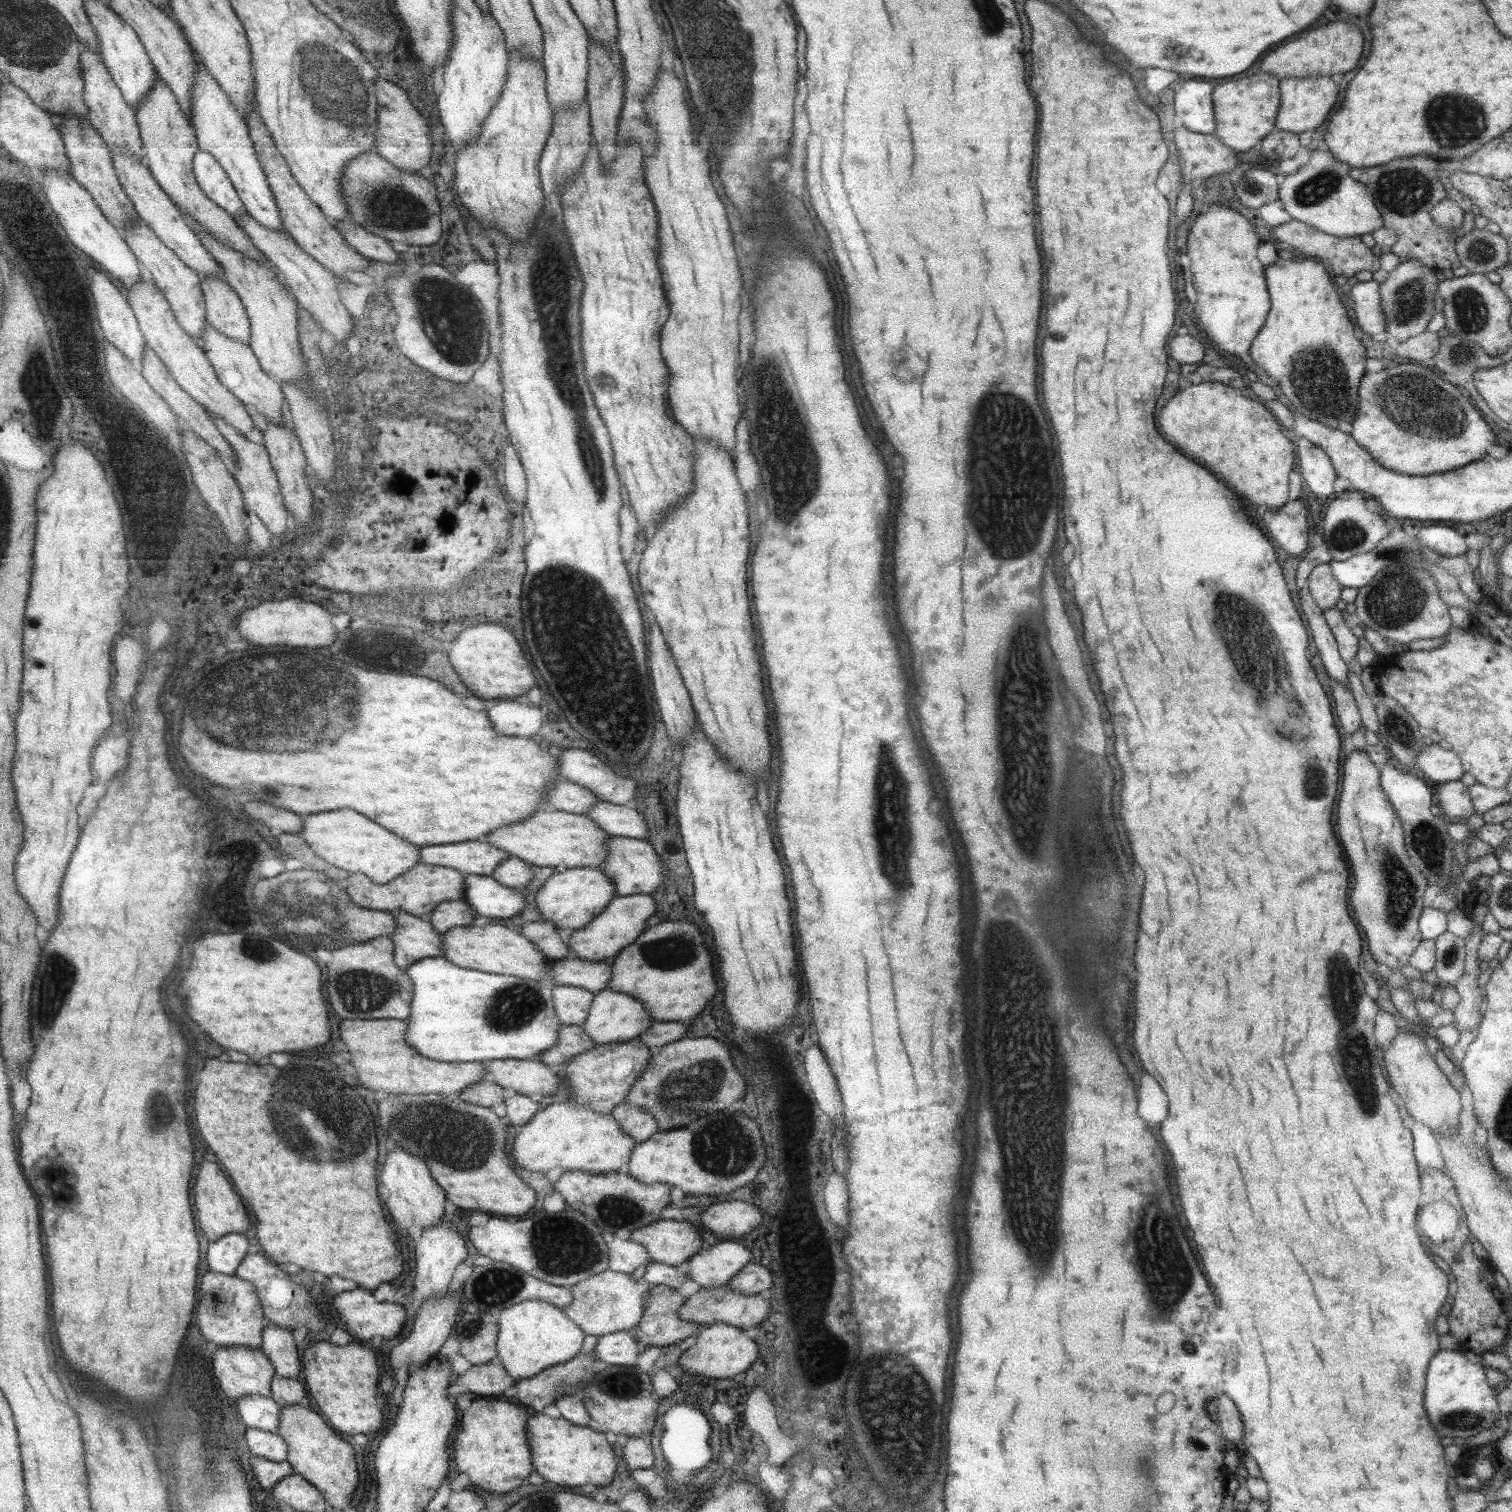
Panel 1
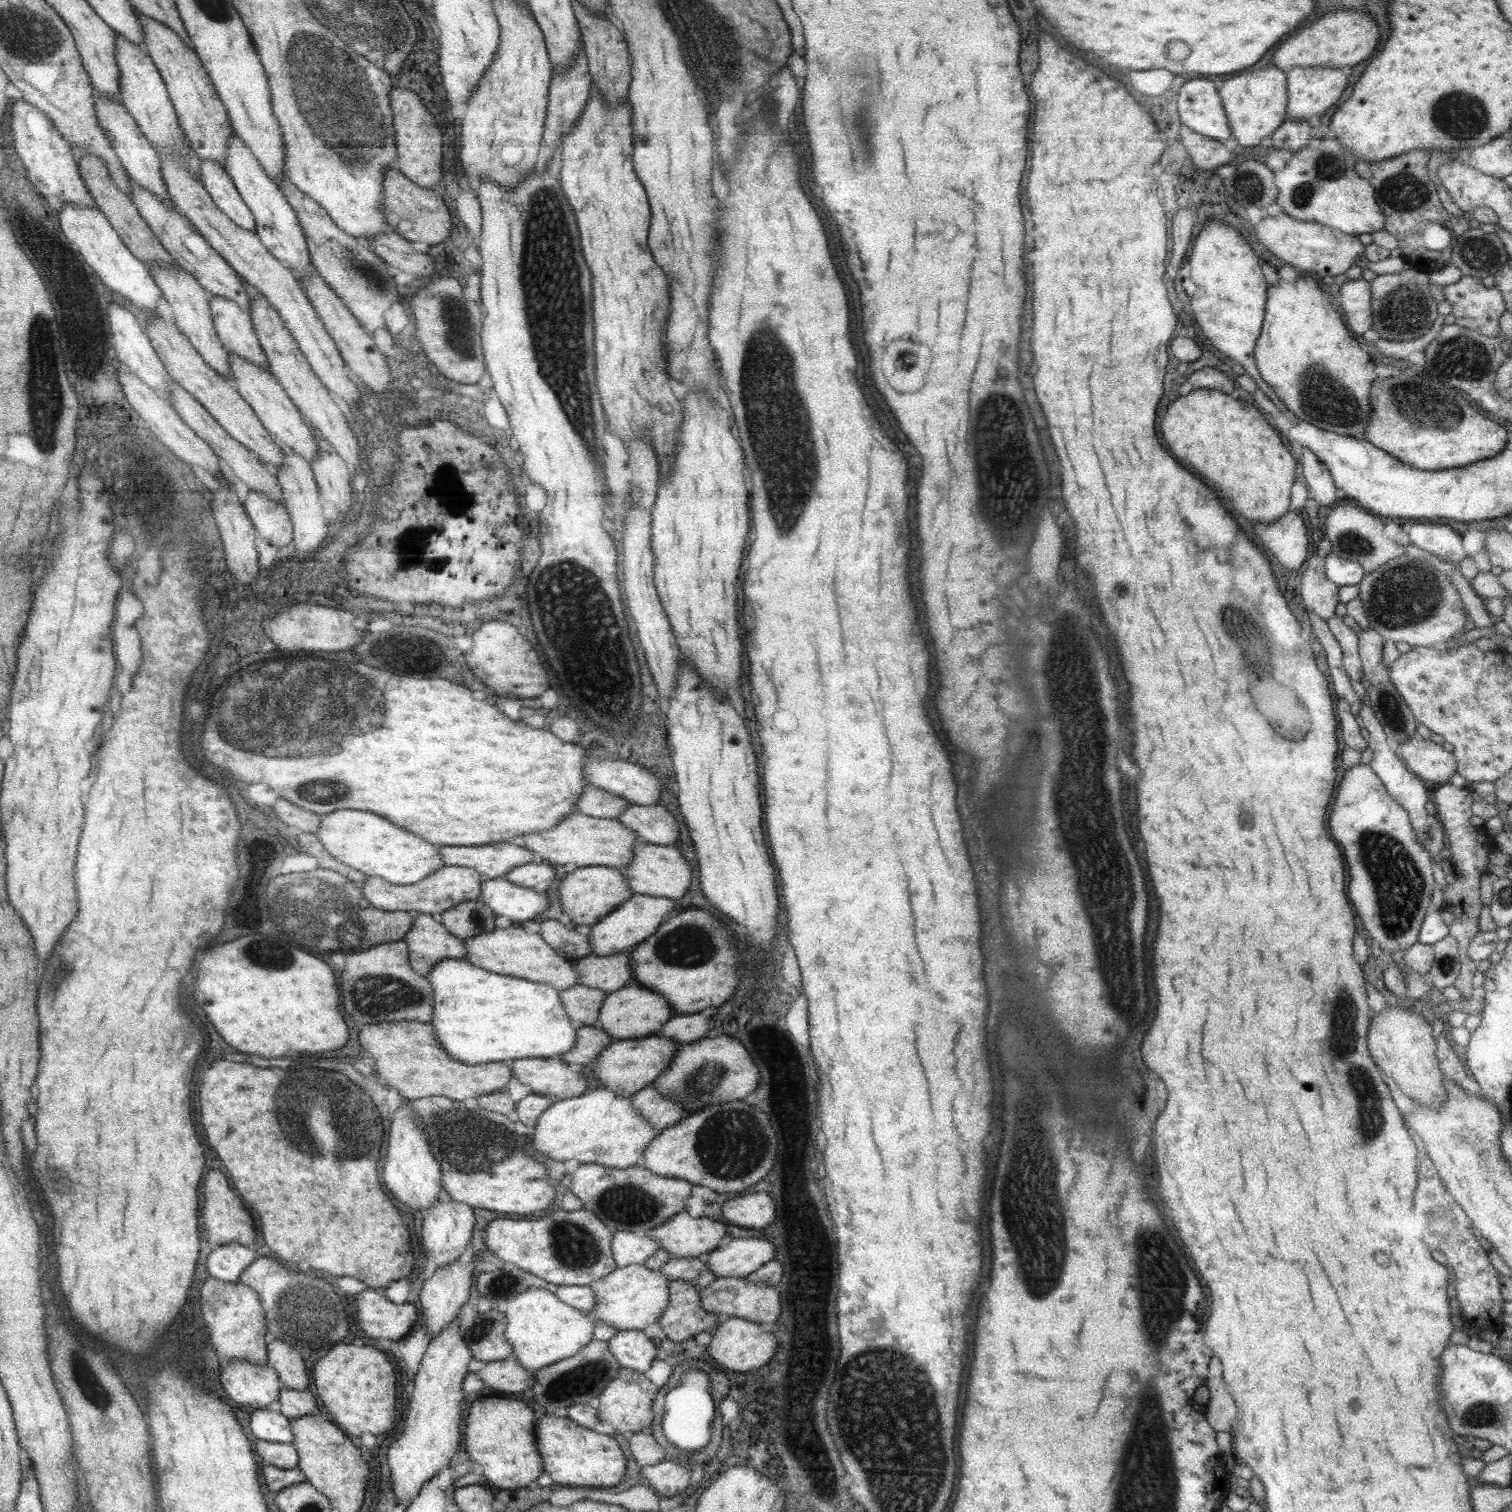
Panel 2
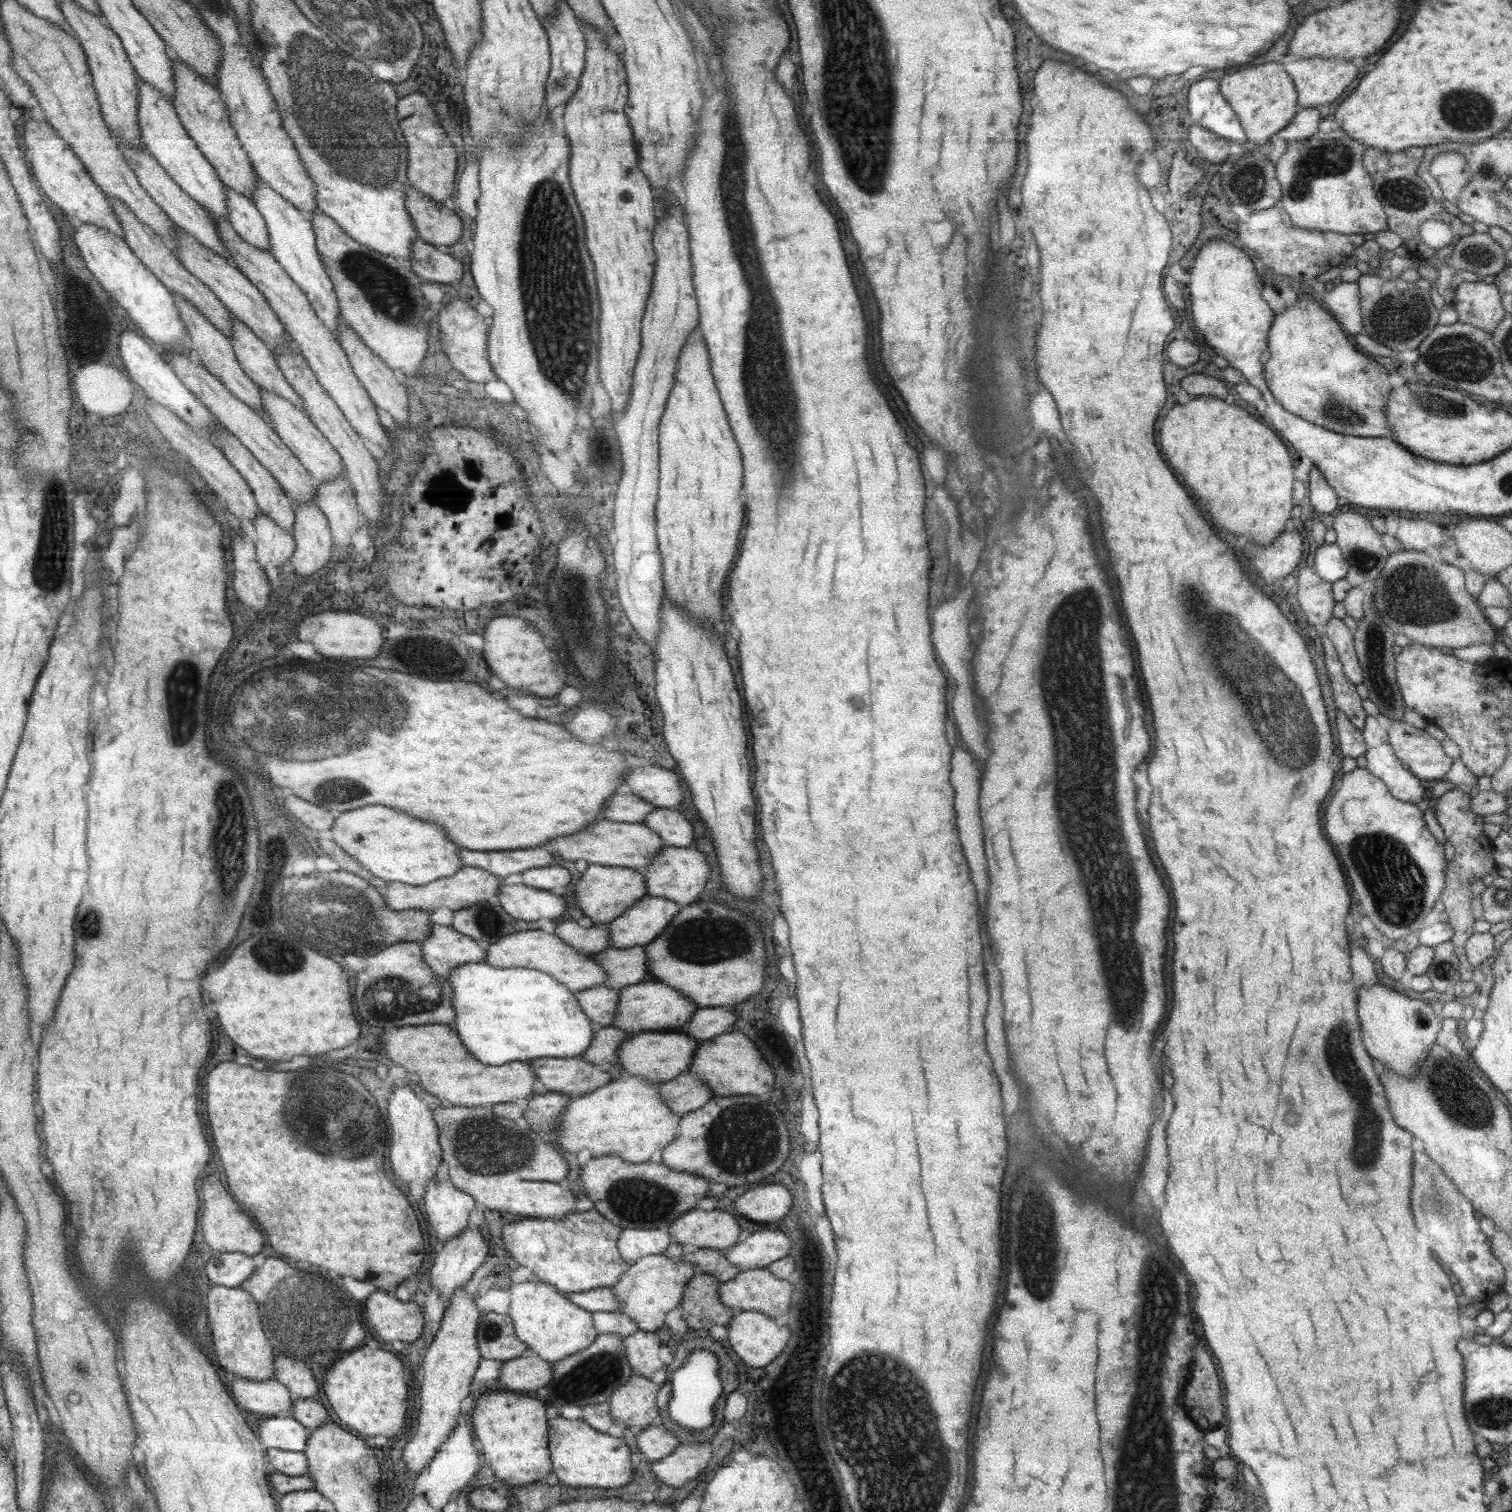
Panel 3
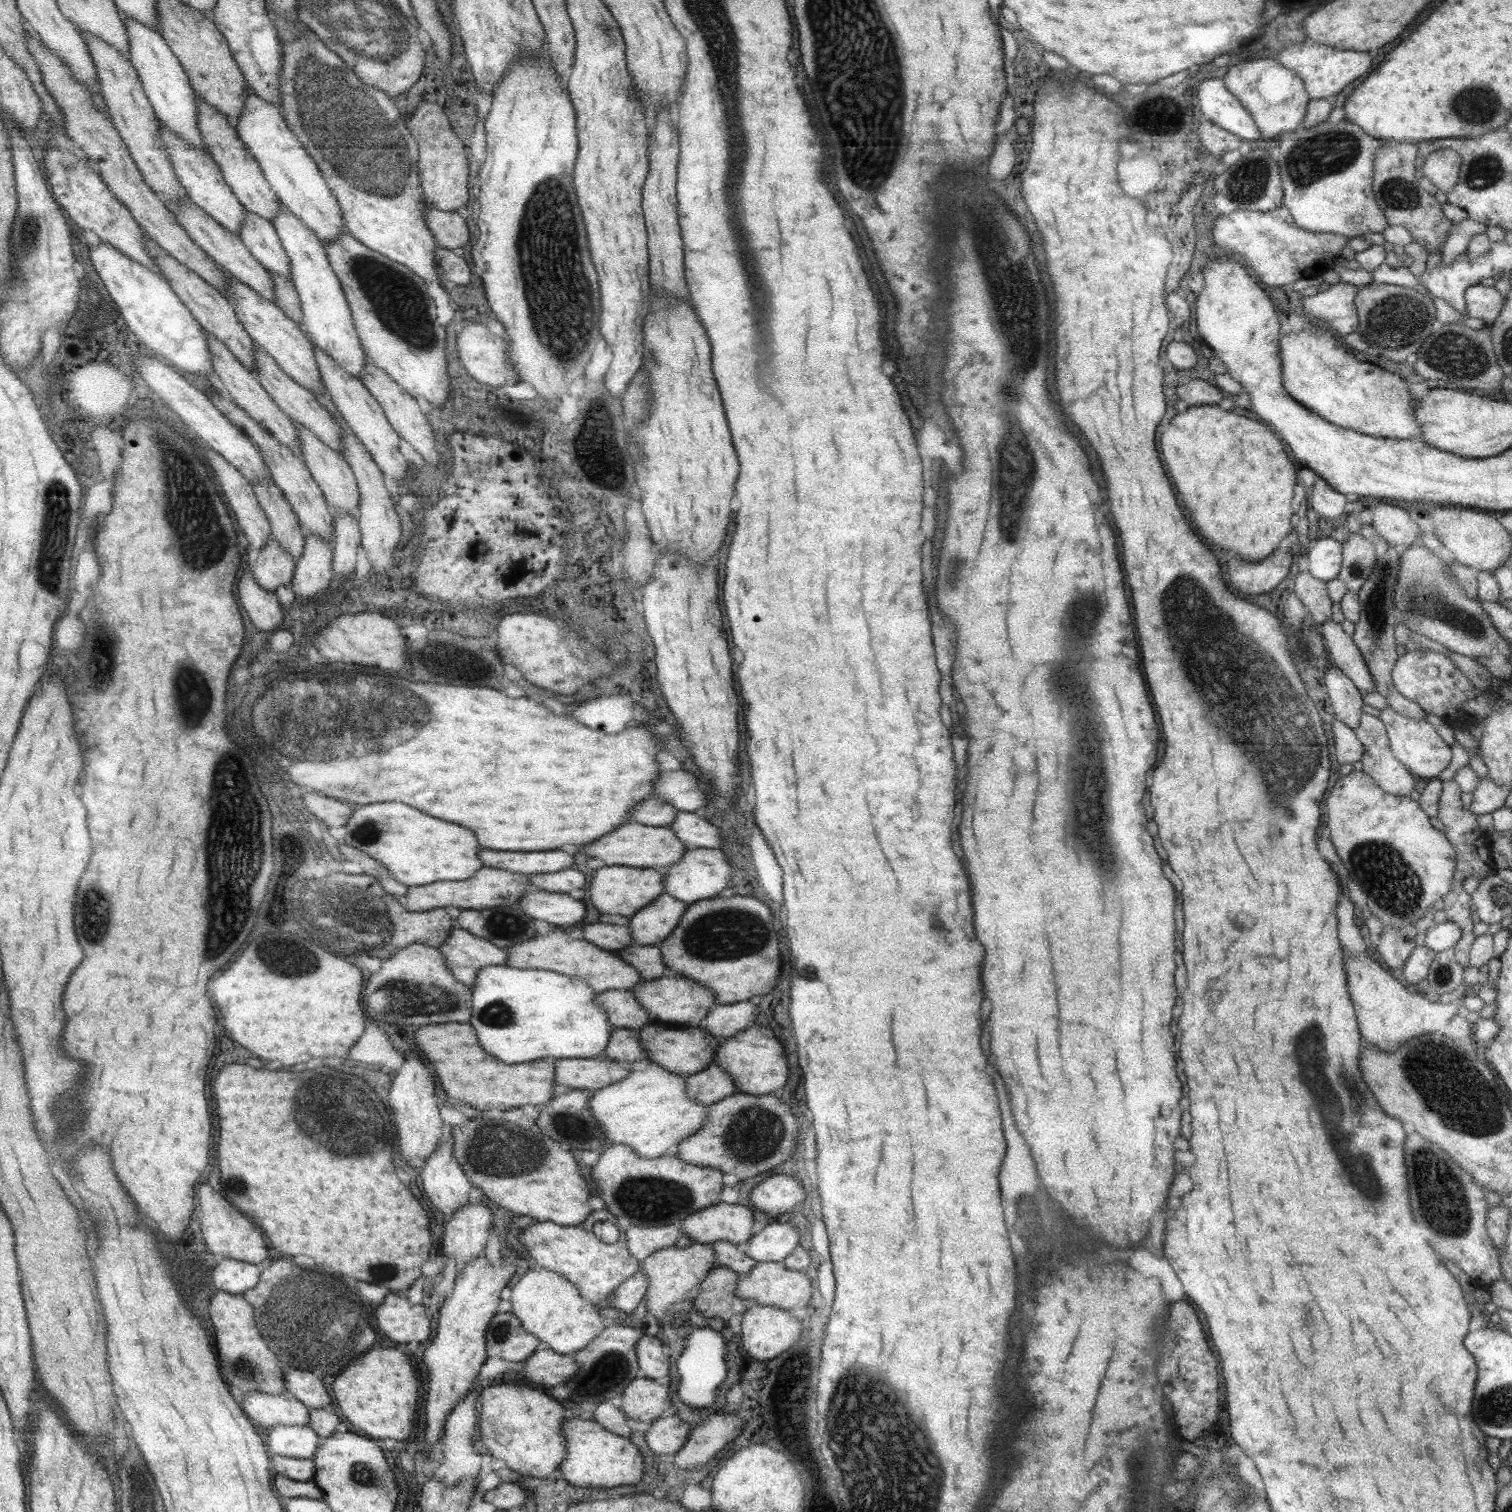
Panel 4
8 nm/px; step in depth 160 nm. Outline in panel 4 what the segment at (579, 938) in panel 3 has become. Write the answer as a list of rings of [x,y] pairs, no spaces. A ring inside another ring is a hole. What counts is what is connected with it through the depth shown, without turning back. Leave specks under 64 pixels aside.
[[[597,923],[581,928],[581,939],[594,944],[597,948],[616,951],[618,948],[633,944],[628,927]]]

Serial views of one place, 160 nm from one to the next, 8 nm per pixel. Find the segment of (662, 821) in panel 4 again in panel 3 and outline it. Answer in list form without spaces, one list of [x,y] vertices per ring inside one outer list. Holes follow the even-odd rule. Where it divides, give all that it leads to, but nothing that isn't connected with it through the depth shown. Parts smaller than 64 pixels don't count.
[[[621,790],[621,794],[613,794],[601,809],[600,818],[611,822],[643,822],[644,818],[655,808],[652,804],[641,800],[639,796]]]

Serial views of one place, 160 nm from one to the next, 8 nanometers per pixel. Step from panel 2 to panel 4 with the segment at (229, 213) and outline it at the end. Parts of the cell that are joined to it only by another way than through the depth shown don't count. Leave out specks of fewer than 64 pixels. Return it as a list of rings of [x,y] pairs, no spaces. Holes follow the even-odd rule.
[[[245,210],[245,220],[239,227],[238,238],[267,272],[275,272],[290,280],[289,259],[269,221]]]

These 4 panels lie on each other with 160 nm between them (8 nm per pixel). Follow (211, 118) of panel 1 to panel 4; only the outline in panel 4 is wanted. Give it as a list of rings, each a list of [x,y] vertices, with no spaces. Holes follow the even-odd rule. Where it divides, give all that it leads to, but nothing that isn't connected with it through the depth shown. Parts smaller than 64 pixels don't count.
[[[283,206],[277,212],[273,225],[277,239],[289,259],[289,277],[296,290],[302,310],[302,326],[307,338],[330,356],[347,375],[360,380],[360,370],[367,362],[365,353],[355,332],[349,305],[345,300],[341,285],[326,257],[323,242],[299,218],[295,218]]]

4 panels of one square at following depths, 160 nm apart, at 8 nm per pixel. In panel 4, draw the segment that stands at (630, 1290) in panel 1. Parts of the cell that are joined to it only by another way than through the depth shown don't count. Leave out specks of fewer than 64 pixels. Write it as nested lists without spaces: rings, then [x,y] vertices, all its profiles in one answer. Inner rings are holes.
[[[691,1242],[683,1248],[669,1246],[662,1248],[640,1262],[640,1271],[646,1276],[646,1289],[642,1300],[644,1300],[645,1311],[652,1314],[657,1322],[667,1309],[673,1307],[676,1302],[681,1302],[687,1297],[687,1292],[693,1290],[695,1284],[699,1284],[715,1264],[715,1255],[710,1244],[699,1244]]]

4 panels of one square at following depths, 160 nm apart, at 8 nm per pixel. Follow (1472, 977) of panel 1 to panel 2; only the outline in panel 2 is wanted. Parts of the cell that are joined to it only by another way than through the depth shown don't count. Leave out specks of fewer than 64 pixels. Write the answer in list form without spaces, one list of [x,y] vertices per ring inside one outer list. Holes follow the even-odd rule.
[[[1443,783],[1433,792],[1433,803],[1436,808],[1435,816],[1444,828],[1447,848],[1450,851],[1451,863],[1459,868],[1459,876],[1455,876],[1453,885],[1441,887],[1443,892],[1443,909],[1451,912],[1455,919],[1448,926],[1448,935],[1452,936],[1458,944],[1458,957],[1460,962],[1460,973],[1454,980],[1454,987],[1462,996],[1461,1002],[1474,1006],[1471,1001],[1471,993],[1474,987],[1471,986],[1471,979],[1476,972],[1476,963],[1469,958],[1467,949],[1472,943],[1473,937],[1480,931],[1478,920],[1483,903],[1479,899],[1479,878],[1481,874],[1487,874],[1490,866],[1487,853],[1496,850],[1494,842],[1482,828],[1475,828],[1469,824],[1469,817],[1472,815],[1471,805],[1474,798],[1472,792],[1467,788],[1457,788],[1451,783]]]

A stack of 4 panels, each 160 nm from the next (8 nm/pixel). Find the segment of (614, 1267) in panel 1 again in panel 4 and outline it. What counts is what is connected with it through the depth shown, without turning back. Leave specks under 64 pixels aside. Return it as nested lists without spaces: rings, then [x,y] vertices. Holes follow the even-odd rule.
[[[673,1224],[665,1226],[642,1226],[631,1225],[625,1231],[625,1244],[627,1252],[641,1262],[646,1256],[674,1246],[678,1236],[680,1236],[679,1228]]]

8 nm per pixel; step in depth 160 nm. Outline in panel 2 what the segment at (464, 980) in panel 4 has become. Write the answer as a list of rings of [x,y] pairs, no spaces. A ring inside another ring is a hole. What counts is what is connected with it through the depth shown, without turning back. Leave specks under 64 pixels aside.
[[[413,913],[410,929],[403,940],[406,942],[411,970],[420,975],[425,975],[440,960],[461,960],[466,953],[462,939],[447,932],[429,914]]]

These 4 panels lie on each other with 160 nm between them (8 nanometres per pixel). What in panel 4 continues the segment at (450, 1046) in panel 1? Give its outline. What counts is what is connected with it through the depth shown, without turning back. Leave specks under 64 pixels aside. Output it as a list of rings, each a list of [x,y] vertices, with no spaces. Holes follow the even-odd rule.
[[[487,965],[481,967],[475,973],[475,980],[470,986],[471,988],[471,1016],[469,1024],[474,1028],[475,1036],[477,1037],[479,1046],[489,1056],[494,1056],[503,1064],[519,1064],[522,1062],[530,1062],[532,1060],[554,1060],[554,1059],[572,1059],[572,1058],[598,1058],[606,1045],[610,1032],[613,1027],[607,1022],[607,1017],[603,1009],[594,1002],[596,995],[587,985],[586,982],[575,978],[574,976],[563,976],[557,972],[543,971],[542,969],[522,969],[513,968],[507,965]]]

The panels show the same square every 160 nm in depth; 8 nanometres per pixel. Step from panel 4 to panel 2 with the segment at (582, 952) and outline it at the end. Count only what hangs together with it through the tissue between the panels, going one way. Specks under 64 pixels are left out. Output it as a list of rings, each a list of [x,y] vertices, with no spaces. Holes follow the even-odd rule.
[[[509,926],[509,928],[495,928],[491,932],[476,934],[462,941],[466,948],[463,960],[487,972],[548,984],[558,991],[576,983],[578,976],[575,968],[572,967],[572,960],[555,954],[537,932],[525,932],[521,928]]]

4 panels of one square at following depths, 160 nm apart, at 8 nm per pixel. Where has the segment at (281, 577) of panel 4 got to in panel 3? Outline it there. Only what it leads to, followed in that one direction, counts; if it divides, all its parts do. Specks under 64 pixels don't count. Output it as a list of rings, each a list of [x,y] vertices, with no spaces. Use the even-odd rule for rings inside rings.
[[[259,510],[252,520],[252,524],[256,534],[254,542],[256,561],[263,570],[267,563],[281,568],[284,561],[289,559],[294,551],[292,533],[280,529],[274,520],[269,519],[264,512]]]

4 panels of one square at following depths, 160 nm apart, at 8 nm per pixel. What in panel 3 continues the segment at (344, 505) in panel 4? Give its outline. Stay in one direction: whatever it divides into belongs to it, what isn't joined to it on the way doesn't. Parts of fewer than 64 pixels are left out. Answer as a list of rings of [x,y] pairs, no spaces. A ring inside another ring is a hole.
[[[259,386],[258,393],[260,394],[262,414],[266,418],[265,422],[275,431],[281,442],[293,453],[293,456],[298,458],[303,468],[306,468],[321,483],[326,483],[337,477],[345,478],[340,456],[301,409],[295,408],[291,402],[282,396]]]

